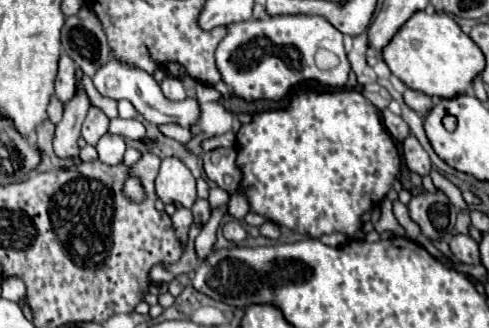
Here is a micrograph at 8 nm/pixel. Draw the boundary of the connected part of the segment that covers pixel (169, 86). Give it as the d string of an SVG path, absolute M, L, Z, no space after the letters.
M167 76L167 78L163 80L163 84L161 84L161 90L163 90L163 94L167 96L167 100L183 100L183 98L187 96L183 84L181 84L179 78L175 78L175 76Z

